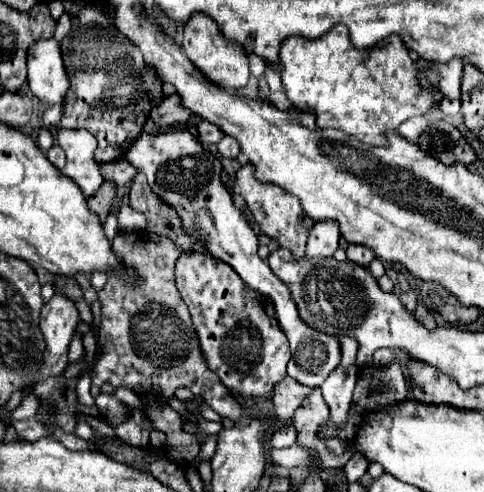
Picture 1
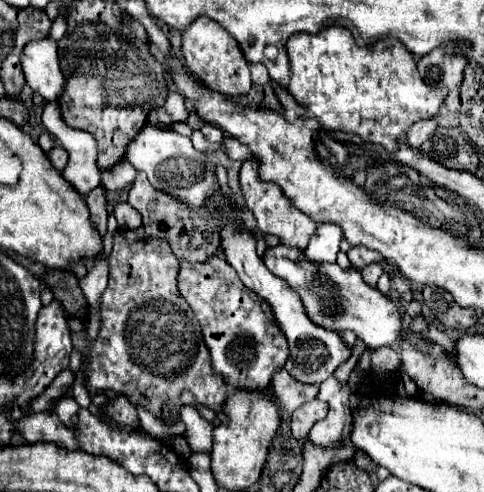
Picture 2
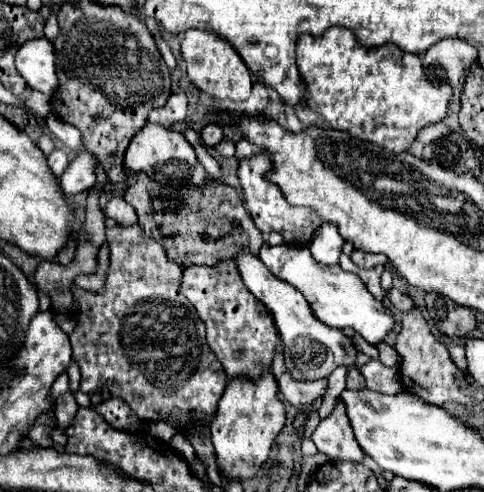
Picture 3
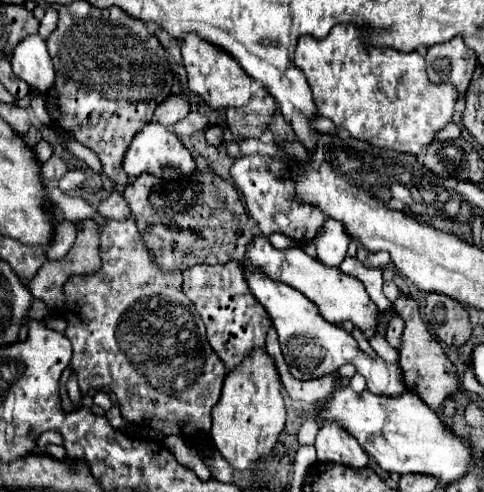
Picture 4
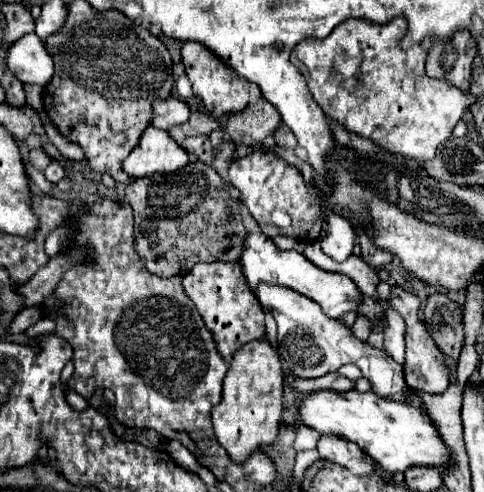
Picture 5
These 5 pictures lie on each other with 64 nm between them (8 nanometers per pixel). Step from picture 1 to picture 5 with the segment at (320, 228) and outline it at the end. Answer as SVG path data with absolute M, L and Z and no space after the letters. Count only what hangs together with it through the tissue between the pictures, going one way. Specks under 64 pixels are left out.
M330 214L320 234L322 250L336 262L344 262L352 254L354 242L356 242L356 232L352 222L344 216Z

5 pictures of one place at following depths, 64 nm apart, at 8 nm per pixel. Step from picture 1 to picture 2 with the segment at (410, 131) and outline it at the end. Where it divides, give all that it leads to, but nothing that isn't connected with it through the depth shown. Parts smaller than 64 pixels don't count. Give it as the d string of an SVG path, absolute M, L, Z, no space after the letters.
M426 120L426 122L414 124L412 132L408 134L408 142L406 142L406 144L408 144L410 148L420 148L420 146L436 132L436 128L438 128L436 120Z

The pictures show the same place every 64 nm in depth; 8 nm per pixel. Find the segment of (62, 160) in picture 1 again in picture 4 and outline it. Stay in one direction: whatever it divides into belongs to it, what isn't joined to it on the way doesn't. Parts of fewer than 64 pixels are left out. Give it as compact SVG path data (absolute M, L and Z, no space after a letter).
M52 156L44 166L42 166L42 178L44 180L60 180L66 174L66 164L62 162L62 158Z

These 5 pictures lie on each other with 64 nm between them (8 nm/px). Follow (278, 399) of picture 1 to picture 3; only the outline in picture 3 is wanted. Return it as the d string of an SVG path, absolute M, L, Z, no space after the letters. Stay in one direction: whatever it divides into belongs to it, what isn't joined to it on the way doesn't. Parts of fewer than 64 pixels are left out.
M276 350L276 356L272 360L272 374L278 380L278 386L280 386L280 392L282 392L284 400L288 404L292 404L292 406L310 406L316 398L324 396L324 392L328 388L328 380L326 378L314 380L314 382L294 380L290 376L290 372L286 370L286 366L284 366L282 352L278 352L278 350Z

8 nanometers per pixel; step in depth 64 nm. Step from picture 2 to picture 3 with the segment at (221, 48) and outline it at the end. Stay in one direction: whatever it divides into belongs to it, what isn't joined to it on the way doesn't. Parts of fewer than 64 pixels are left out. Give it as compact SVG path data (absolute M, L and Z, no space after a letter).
M186 32L182 40L182 58L186 60L186 72L194 88L212 96L212 98L228 98L228 100L246 100L252 90L252 74L240 64L240 56L224 44L224 40L216 40L216 36L208 36L208 32Z

